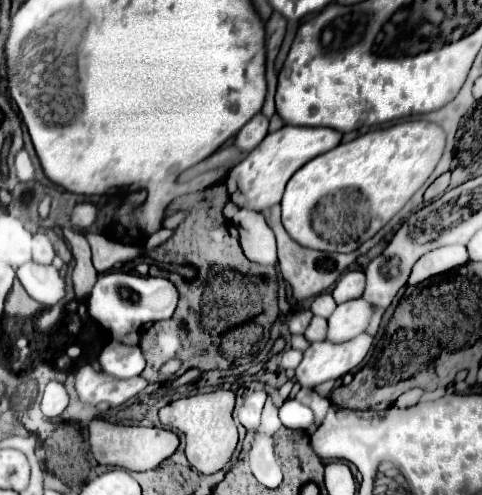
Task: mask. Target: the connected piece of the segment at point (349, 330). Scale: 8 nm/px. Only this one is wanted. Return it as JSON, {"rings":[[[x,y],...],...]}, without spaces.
{"rings":[[[346,301],[336,307],[336,311],[328,317],[328,335],[326,341],[330,343],[344,343],[360,333],[366,331],[374,305],[358,301]]]}

